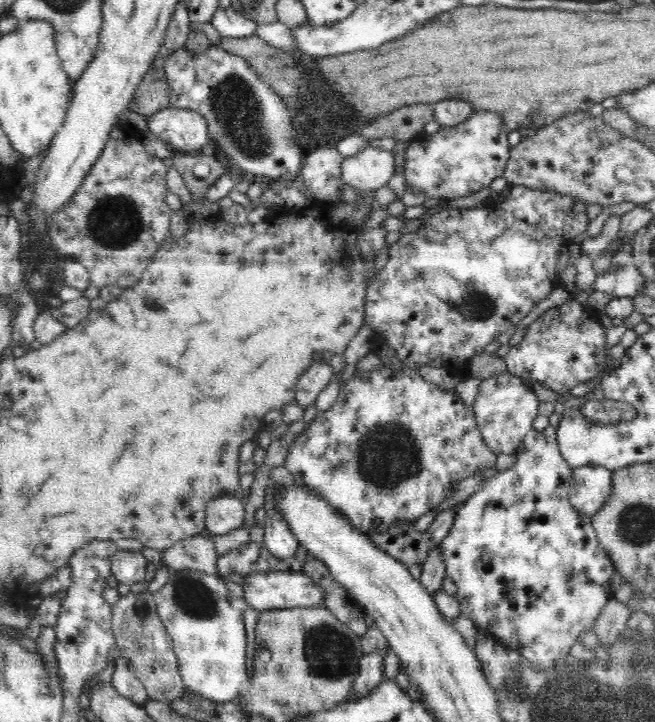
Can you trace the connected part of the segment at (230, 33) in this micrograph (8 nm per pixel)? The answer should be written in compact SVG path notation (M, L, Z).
M219 7L211 20L222 37L246 38L256 35L259 24L231 7Z

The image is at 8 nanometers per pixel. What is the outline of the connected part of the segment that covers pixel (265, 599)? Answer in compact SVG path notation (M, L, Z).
M290 571L254 572L244 576L242 583L244 601L248 608L267 611L282 608L304 608L304 606L326 607L324 589L316 585L307 574Z

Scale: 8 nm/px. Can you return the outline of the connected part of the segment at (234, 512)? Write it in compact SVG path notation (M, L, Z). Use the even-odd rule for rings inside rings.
M235 495L220 496L208 501L205 520L207 532L228 534L244 524L245 507Z

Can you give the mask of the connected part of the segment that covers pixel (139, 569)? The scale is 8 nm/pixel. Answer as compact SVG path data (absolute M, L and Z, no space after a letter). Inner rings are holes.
M118 551L111 563L111 574L119 583L133 585L145 580L147 560L141 551Z

